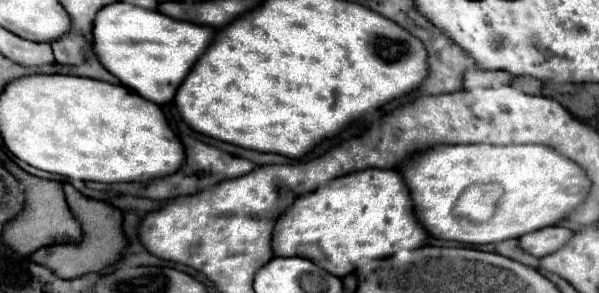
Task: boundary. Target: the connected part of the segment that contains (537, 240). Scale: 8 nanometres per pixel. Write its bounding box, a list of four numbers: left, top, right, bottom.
[519,227,571,257]

